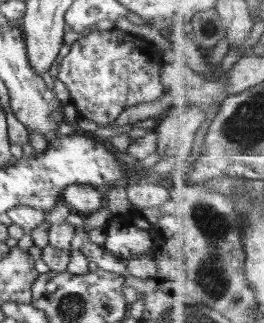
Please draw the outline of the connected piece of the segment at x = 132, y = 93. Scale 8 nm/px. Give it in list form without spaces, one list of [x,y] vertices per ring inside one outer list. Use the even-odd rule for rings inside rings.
[[[92,27],[84,32],[81,39],[72,43],[70,53],[62,59],[58,78],[66,84],[79,117],[91,119],[99,127],[113,125],[110,123],[127,107],[150,101],[156,108],[153,116],[132,124],[132,128],[153,131],[158,121],[166,115],[166,110],[171,108],[159,77],[169,55],[170,50],[160,41],[149,43],[116,27],[108,31],[99,31]],[[150,57],[154,57],[152,65]]]

